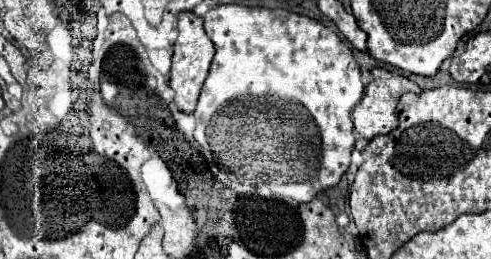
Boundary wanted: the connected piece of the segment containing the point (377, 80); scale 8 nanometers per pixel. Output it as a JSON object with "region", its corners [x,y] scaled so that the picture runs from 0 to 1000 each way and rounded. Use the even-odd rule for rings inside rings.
{"region":[[[762,263],[758,270],[758,324],[745,340],[737,386],[717,425],[717,463],[721,463],[725,510],[745,541],[758,541],[762,525],[774,525],[774,517],[794,517],[811,486],[807,402],[811,402],[815,371],[827,363],[827,355],[851,363],[855,332],[847,317],[831,309],[819,286],[807,286],[807,278],[794,278],[794,270],[782,270],[782,263]]]}

